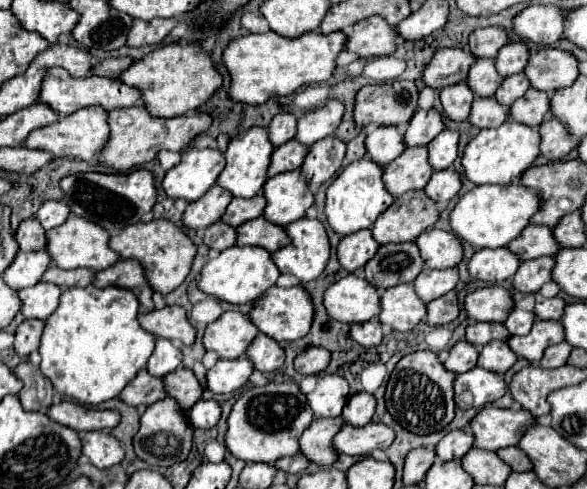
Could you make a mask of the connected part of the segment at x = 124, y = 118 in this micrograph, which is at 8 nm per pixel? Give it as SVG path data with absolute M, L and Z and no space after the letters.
M144 106L134 108L122 108L122 110L110 110L108 112L108 126L110 126L110 138L106 146L98 152L96 162L104 164L106 168L114 168L118 172L126 172L130 168L142 166L160 150L184 150L198 134L206 132L212 118L208 114L190 114L190 116L176 116L176 118L152 118Z

